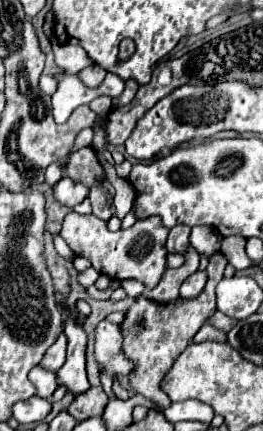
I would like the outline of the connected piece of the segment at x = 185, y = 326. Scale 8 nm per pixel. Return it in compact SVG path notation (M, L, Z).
M216 253L210 263L208 263L208 283L204 291L196 299L182 299L172 305L156 305L148 301L146 297L136 299L136 303L130 307L126 313L126 319L122 323L122 333L124 333L124 353L128 359L132 359L138 369L130 375L132 387L136 393L142 393L144 397L156 401L160 409L164 411L172 401L166 397L166 393L160 391L160 381L166 375L166 371L172 367L174 359L188 347L196 331L206 323L206 319L216 311L216 299L214 299L214 289L218 281L222 279L224 267L226 267L226 257L222 253Z

